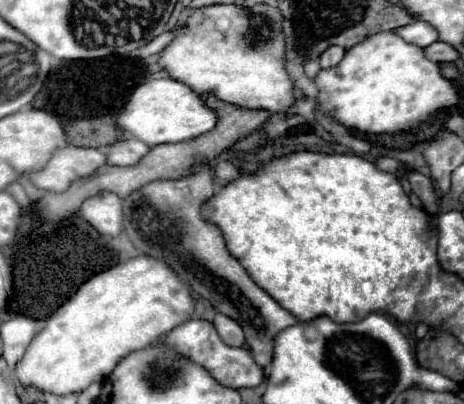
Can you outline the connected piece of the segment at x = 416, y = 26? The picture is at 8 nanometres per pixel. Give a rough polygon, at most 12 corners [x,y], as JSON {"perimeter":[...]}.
{"perimeter":[[411,21],[395,33],[417,47],[437,39],[437,31],[425,21]]}

